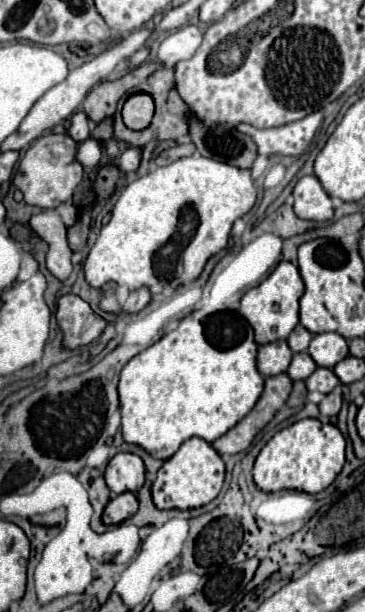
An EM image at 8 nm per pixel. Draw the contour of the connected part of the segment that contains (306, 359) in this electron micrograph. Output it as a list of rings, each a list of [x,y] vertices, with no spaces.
[[[300,352],[300,354],[294,354],[288,368],[288,376],[292,380],[306,380],[314,370],[316,370],[316,362],[312,360],[312,356],[308,352]]]

